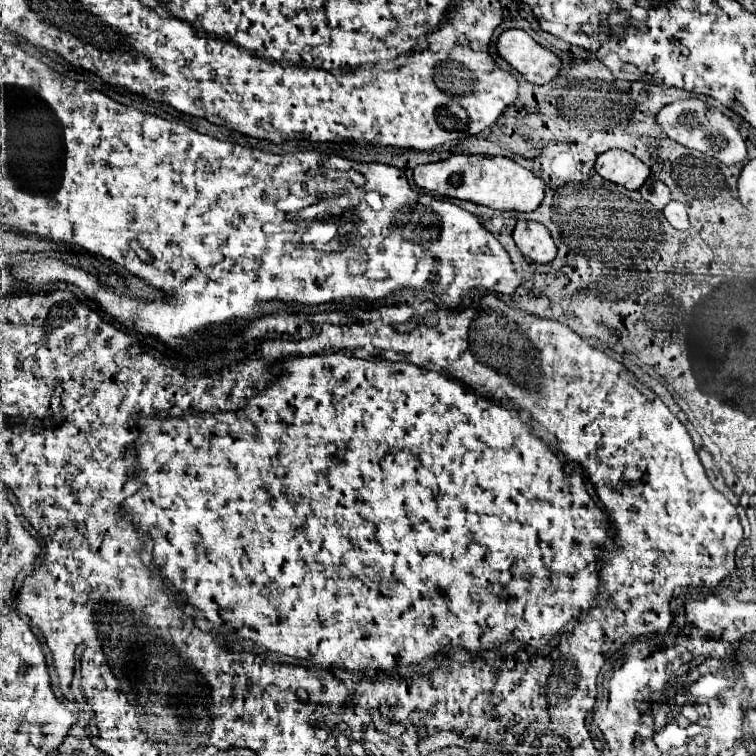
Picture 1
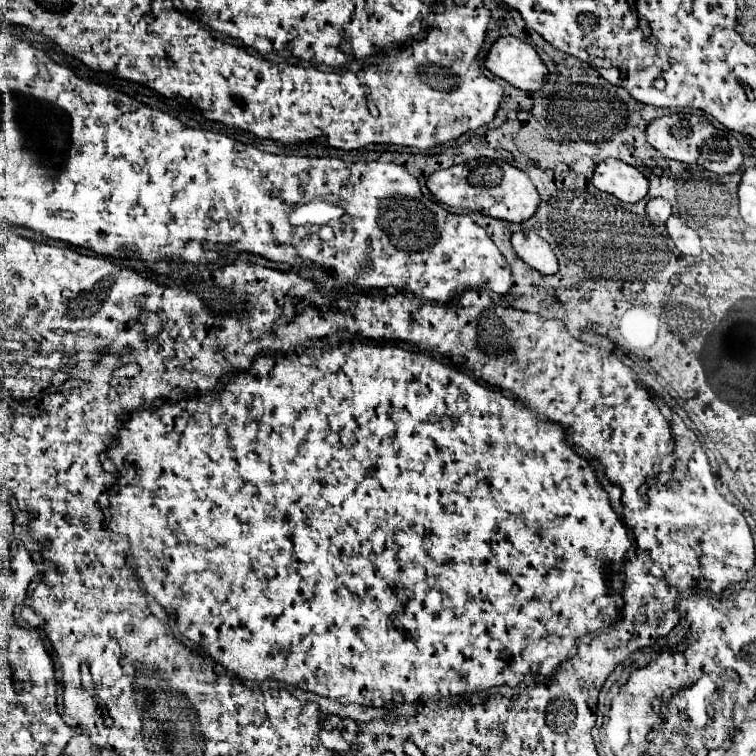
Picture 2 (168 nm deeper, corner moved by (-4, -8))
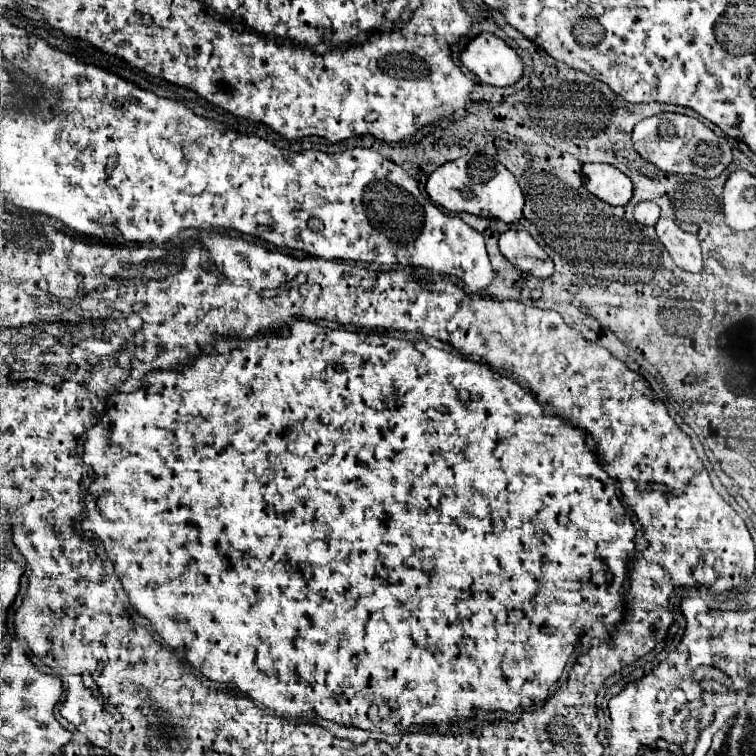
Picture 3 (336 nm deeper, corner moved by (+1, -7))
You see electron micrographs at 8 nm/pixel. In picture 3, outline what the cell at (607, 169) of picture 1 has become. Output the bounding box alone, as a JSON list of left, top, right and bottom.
[584,164,634,206]

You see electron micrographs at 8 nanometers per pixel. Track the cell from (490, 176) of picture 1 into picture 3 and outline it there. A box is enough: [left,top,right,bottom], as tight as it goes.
[426,154,524,224]

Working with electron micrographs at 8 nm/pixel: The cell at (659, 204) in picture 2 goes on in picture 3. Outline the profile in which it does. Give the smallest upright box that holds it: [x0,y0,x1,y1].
[634,202,660,226]

